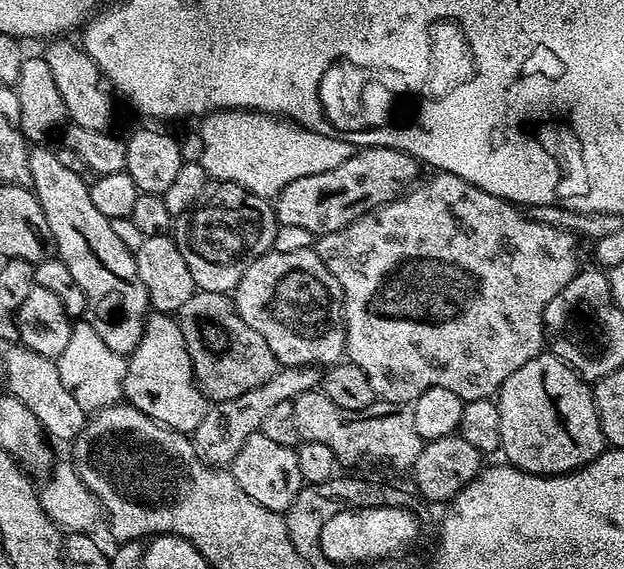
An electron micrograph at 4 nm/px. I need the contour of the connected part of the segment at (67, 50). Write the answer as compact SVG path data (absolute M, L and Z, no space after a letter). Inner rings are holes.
M54 38L44 49L48 66L52 66L52 79L59 87L60 98L64 101L67 119L86 130L107 131L114 116L114 100L102 71L92 62L92 58L70 38ZM114 99L114 100L113 100Z

